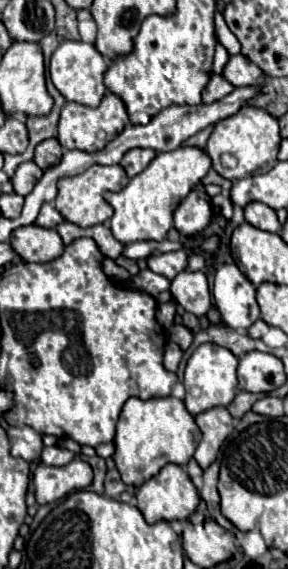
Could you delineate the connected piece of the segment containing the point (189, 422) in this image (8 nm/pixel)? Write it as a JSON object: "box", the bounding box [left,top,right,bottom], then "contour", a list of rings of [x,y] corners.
{"box":[114,396,202,486],"contour":[[[166,396],[166,398],[130,398],[122,406],[122,414],[116,424],[114,436],[114,462],[124,484],[142,486],[166,464],[186,466],[192,458],[198,442],[202,438],[200,428],[194,422],[194,416],[186,410],[184,402]]]}

